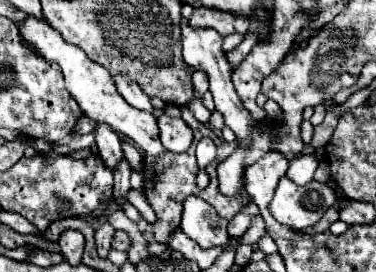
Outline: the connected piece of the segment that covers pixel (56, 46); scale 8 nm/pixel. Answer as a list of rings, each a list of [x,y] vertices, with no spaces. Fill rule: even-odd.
[[[30,16],[30,20],[26,20],[26,24],[22,24],[20,28],[20,34],[22,38],[26,38],[30,44],[34,44],[38,48],[38,52],[50,60],[50,62],[56,62],[62,72],[64,72],[64,80],[66,80],[66,90],[76,98],[76,102],[80,104],[82,112],[86,116],[90,116],[92,120],[102,120],[106,124],[110,124],[116,132],[132,138],[136,142],[138,148],[142,148],[144,152],[144,194],[150,202],[150,206],[154,208],[158,220],[154,224],[154,240],[158,244],[168,244],[168,238],[178,230],[180,226],[180,218],[182,218],[182,200],[186,200],[186,196],[198,196],[202,200],[206,200],[218,216],[226,218],[226,220],[232,220],[246,204],[250,204],[250,198],[248,198],[248,192],[240,192],[238,196],[224,196],[222,192],[218,192],[218,178],[216,178],[216,166],[220,162],[224,162],[236,148],[238,148],[238,140],[226,144],[224,140],[220,140],[206,124],[198,122],[194,118],[194,114],[188,110],[188,106],[182,108],[182,114],[184,114],[184,120],[188,122],[188,126],[194,130],[194,142],[192,146],[182,152],[182,154],[176,154],[176,152],[170,152],[162,146],[160,142],[160,130],[158,130],[158,124],[156,124],[156,118],[150,114],[150,112],[142,112],[142,110],[136,110],[132,108],[130,104],[126,104],[126,100],[116,92],[116,86],[114,86],[114,80],[110,76],[110,72],[106,72],[106,68],[102,68],[100,64],[92,62],[78,46],[72,46],[68,44],[58,30],[54,30],[48,22],[44,20],[34,20]],[[202,136],[208,136],[214,140],[218,152],[216,152],[216,158],[206,166],[206,172],[210,174],[212,182],[206,190],[200,190],[196,186],[196,172],[198,172],[198,162],[196,162],[196,144]]]

